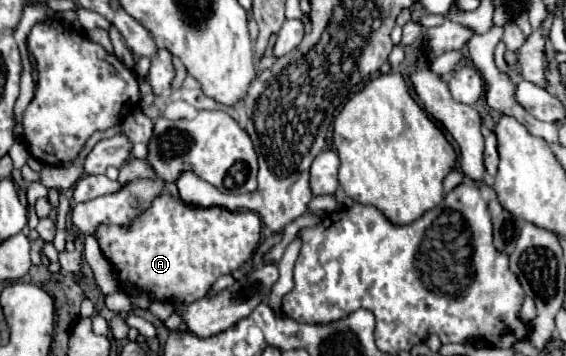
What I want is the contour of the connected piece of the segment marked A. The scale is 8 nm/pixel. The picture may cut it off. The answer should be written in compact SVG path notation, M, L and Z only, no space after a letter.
M170 194L158 196L154 204L130 226L100 226L96 238L100 242L102 254L110 260L114 272L118 274L120 288L146 290L154 300L182 300L186 304L196 302L208 294L212 284L224 276L240 268L256 250L260 240L262 222L256 212L230 212L220 206L198 208L186 204L182 200L174 200Z

